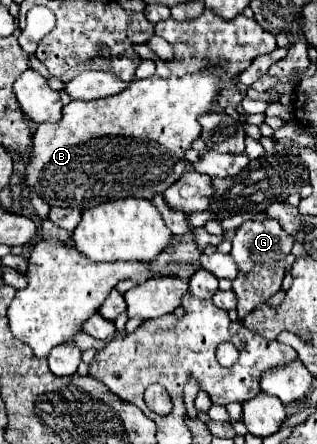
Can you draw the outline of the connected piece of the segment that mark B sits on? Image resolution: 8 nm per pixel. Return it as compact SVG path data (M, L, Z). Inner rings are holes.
M210 65L196 73L186 73L182 77L158 77L134 79L128 87L112 97L94 101L70 101L62 109L62 119L58 123L42 123L36 129L34 145L30 151L30 163L26 167L26 181L48 205L56 207L76 207L86 211L106 201L140 197L152 199L164 193L174 181L180 179L188 161L184 153L200 137L202 127L198 123L200 115L212 111L212 103L218 97L218 75Z

